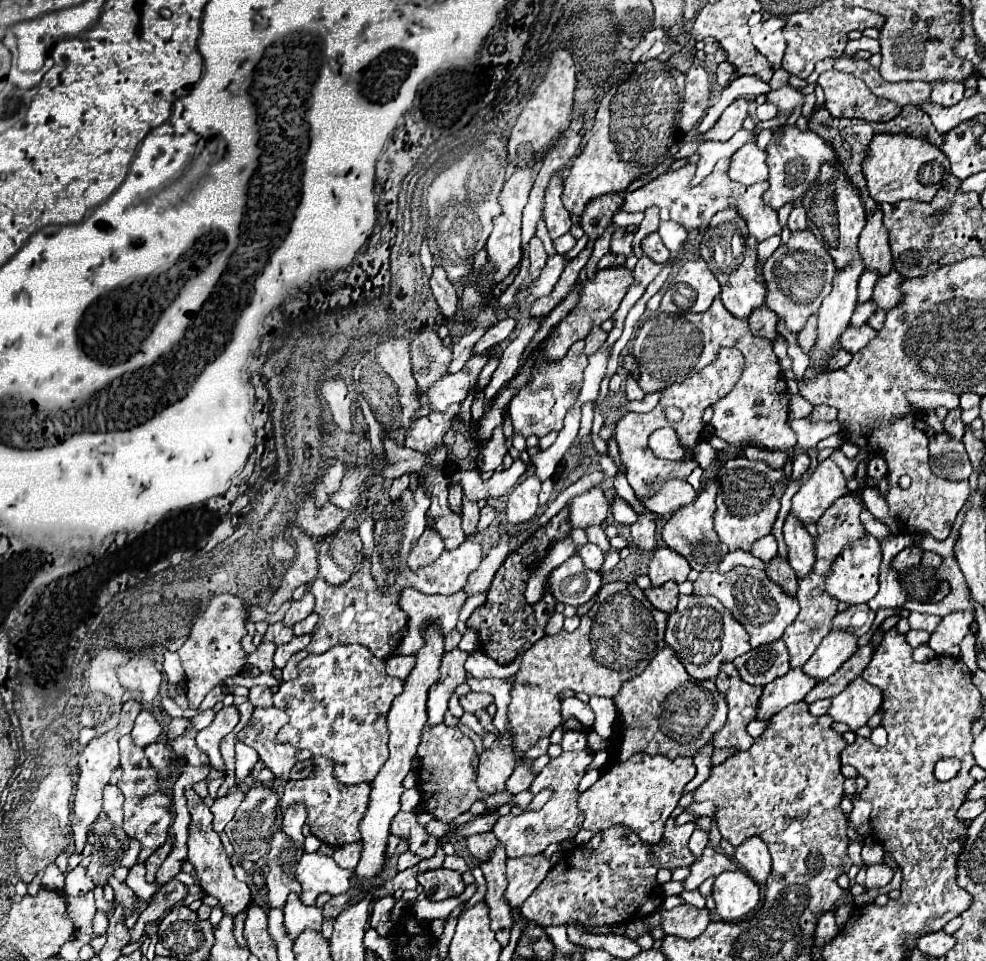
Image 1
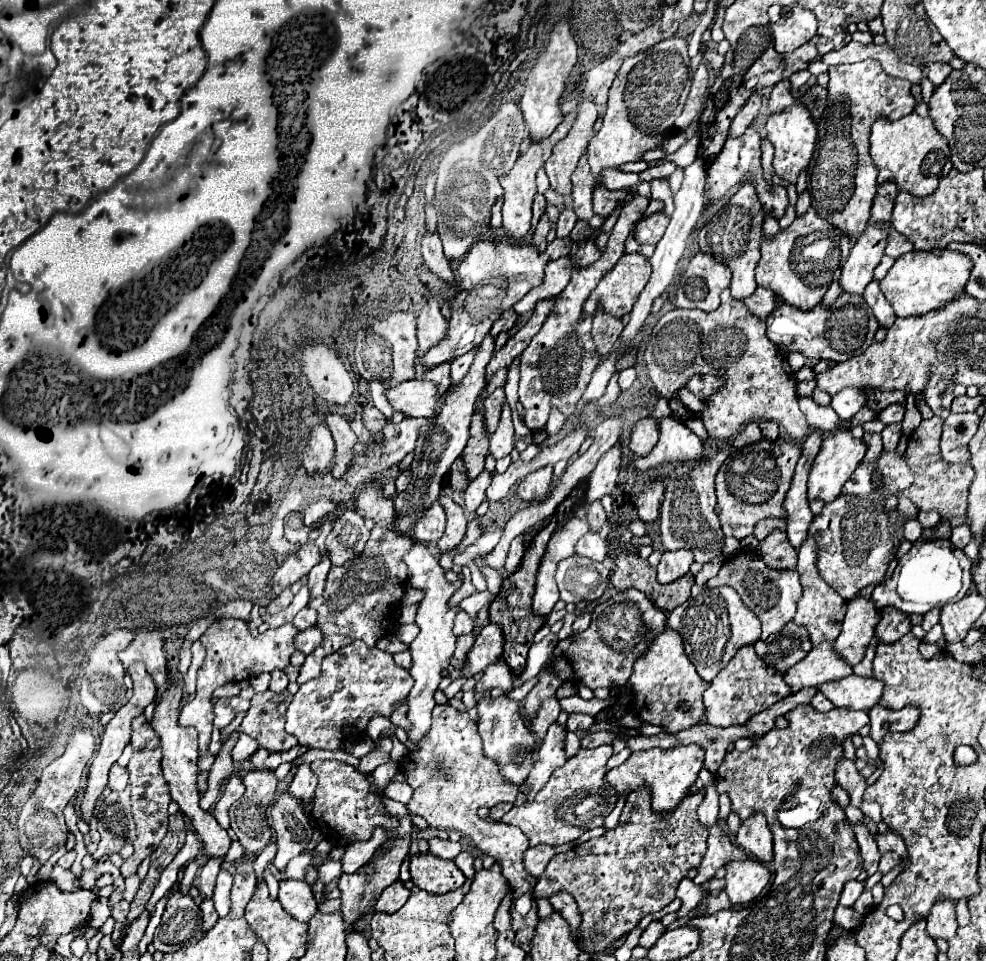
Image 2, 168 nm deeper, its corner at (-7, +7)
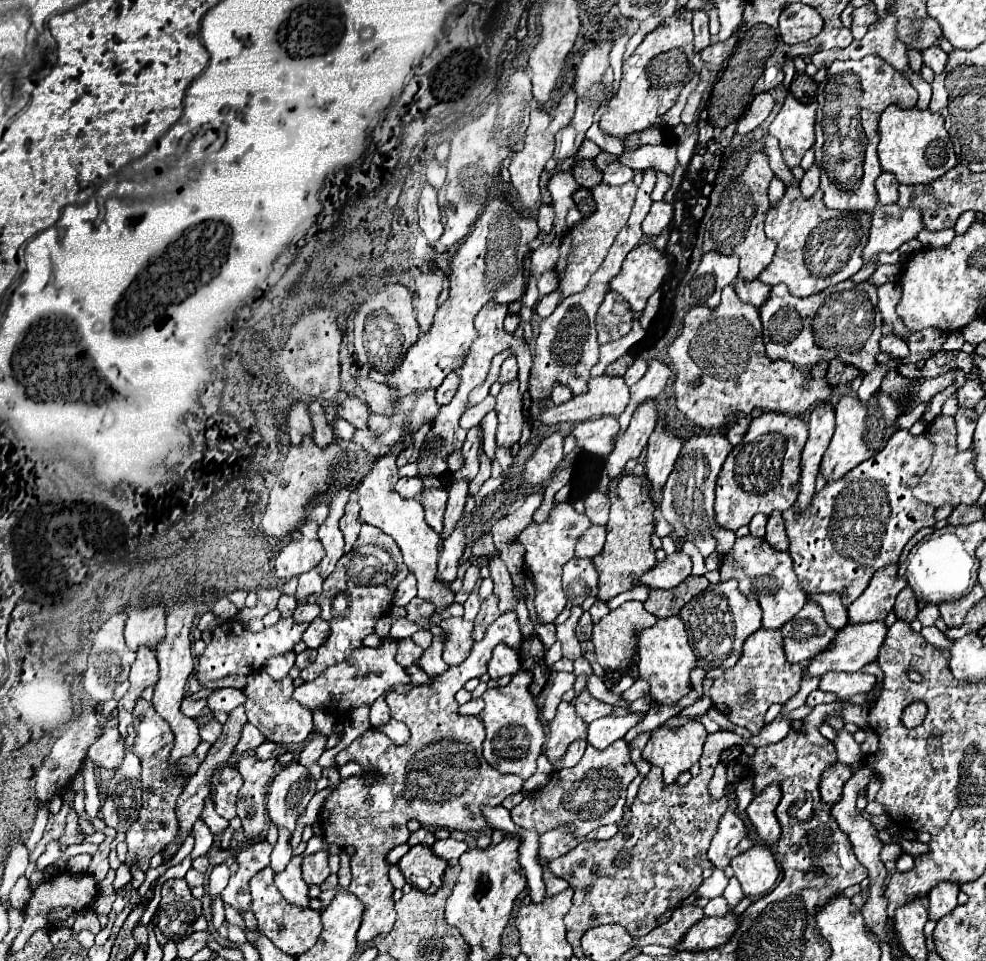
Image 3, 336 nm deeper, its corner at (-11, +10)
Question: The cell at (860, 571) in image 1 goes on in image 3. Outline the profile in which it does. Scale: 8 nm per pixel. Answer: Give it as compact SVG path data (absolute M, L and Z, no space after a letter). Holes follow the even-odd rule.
M907 429L895 431L885 449L877 453L877 457L869 457L869 461L863 461L857 465L857 469L851 469L841 481L831 481L823 487L823 491L815 493L813 505L801 513L801 517L793 517L793 509L783 513L785 529L789 537L789 553L795 561L795 573L807 591L807 587L815 593L827 593L837 591L841 593L843 605L847 607L853 603L869 585L871 577L885 565L891 565L899 559L903 547L907 541L921 529L921 527L933 527L935 507L929 507L925 503L919 503L913 497L913 487L919 483L921 475L927 471L933 455L933 443L927 435L909 435Z

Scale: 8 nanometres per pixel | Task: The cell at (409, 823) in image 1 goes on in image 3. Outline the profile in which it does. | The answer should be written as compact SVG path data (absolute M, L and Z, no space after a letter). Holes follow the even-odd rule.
M449 837L449 839L439 839L439 841L435 841L435 845L433 845L435 855L439 855L439 857L445 859L445 861L459 859L467 849L469 849L469 847L467 847L465 841L455 841L455 839L451 839L451 837Z

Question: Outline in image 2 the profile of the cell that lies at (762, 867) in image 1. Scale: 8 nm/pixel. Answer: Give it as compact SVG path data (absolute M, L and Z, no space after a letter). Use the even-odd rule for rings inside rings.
M755 812L753 816L749 816L747 820L741 822L737 842L743 850L747 850L753 858L761 860L763 864L769 864L773 860L771 830L761 812Z

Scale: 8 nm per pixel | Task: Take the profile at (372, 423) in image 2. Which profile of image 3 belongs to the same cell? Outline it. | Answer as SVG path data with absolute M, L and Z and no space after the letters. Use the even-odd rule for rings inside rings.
M345 397L339 407L339 417L353 423L357 429L367 429L369 415L371 415L371 411L369 411L367 403L357 397Z

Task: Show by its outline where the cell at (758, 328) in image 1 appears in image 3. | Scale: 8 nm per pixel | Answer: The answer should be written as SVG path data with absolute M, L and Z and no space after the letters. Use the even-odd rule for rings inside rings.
M741 279L735 281L735 289L737 289L737 295L745 301L745 303L751 303L755 307L761 307L767 299L769 299L769 293L771 293L771 287L759 279L751 281L751 283L745 283Z

